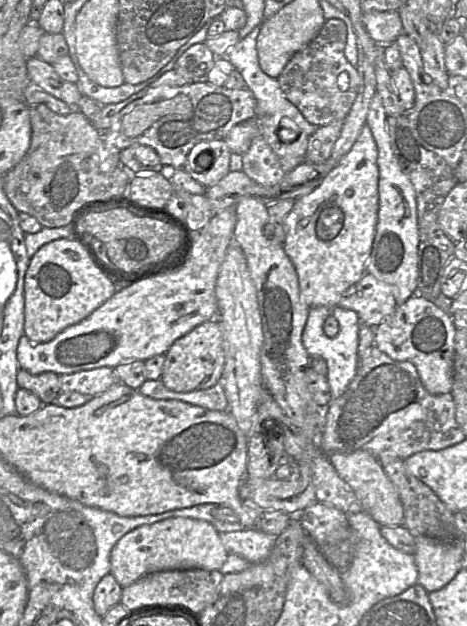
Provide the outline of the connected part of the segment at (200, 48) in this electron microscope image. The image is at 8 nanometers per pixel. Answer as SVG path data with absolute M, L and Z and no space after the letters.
M198 43L187 49L180 56L174 69L184 77L189 77L190 83L206 80L216 58L205 43Z

